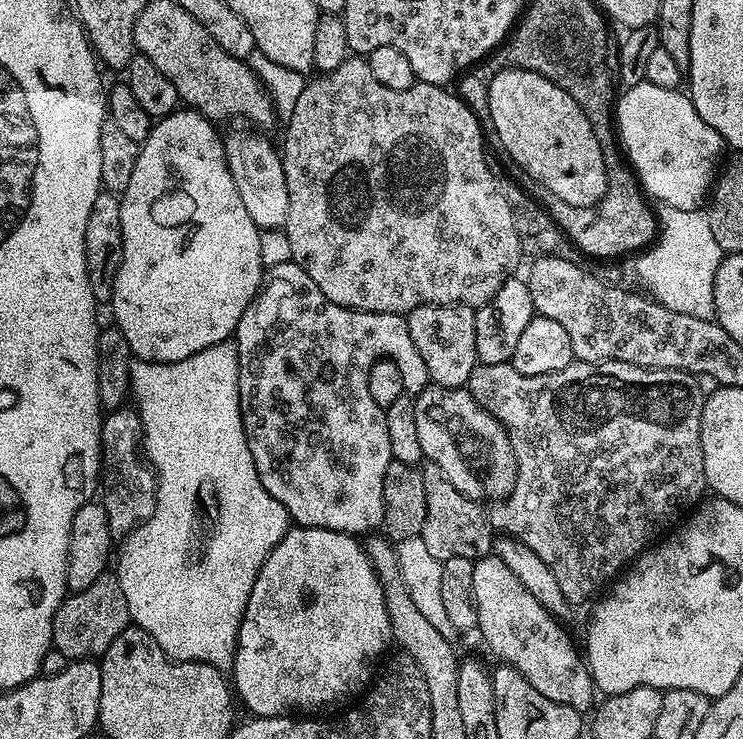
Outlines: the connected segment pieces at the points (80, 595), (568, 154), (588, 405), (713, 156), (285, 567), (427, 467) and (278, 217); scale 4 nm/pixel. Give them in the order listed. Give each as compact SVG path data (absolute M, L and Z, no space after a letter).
M107 571L94 578L86 590L65 595L52 619L52 648L69 661L99 658L129 624L126 594L122 594L120 579Z
M511 66L505 67L505 69L505 72L497 71L490 82L490 118L494 118L496 133L500 139L499 147L501 149L505 148L508 151L509 158L529 176L527 179L541 184L545 192L562 198L562 202L566 202L571 208L594 208L596 203L603 198L604 191L608 189L608 171L606 170L606 162L602 154L602 146L598 142L598 138L594 134L594 130L590 126L586 114L582 114L582 106L578 106L578 102L574 102L574 98L570 94L566 94L566 90L562 90L542 74L531 72L530 70L522 70L521 68L513 68Z
M607 360L601 364L574 362L566 366L566 370L558 370L554 374L531 376L530 374L518 374L518 370L514 370L510 362L498 365L477 363L476 369L472 371L470 391L478 402L478 406L485 408L508 432L510 446L514 450L516 459L516 484L512 487L510 495L503 502L495 505L495 527L501 533L512 536L515 540L521 540L534 554L538 554L538 558L542 558L542 562L546 562L546 566L550 566L550 570L554 570L554 578L558 578L558 586L562 589L562 594L568 600L569 605L576 606L583 600L590 599L604 583L607 585L621 569L631 565L632 561L653 541L663 537L669 531L667 528L680 515L683 517L689 510L695 509L705 495L703 492L706 492L706 485L702 466L702 446L700 445L705 393L693 373L679 372L669 368L643 368L637 364Z
M644 81L625 89L619 95L614 108L614 120L621 147L643 191L651 199L656 198L665 207L678 210L698 210L705 205L715 183L721 163L720 156L726 145L721 135L712 126L707 126L706 122L703 122L689 95L679 89L667 90Z
M292 526L289 527L288 533L274 546L274 550L270 550L266 562L262 562L262 570L254 582L254 590L250 590L250 602L246 602L246 614L240 623L240 642L236 645L236 656L232 659L230 678L234 683L234 692L239 703L241 700L252 711L249 713L253 717L320 718L325 714L332 714L343 709L349 702L355 701L373 683L374 673L377 671L376 663L379 662L380 655L387 650L388 644L390 648L392 643L392 627L390 626L390 614L386 614L384 591L370 558L364 553L363 543L355 535L346 532Z
M428 462L423 465L422 471L426 482L426 526L422 526L419 536L426 542L430 554L440 561L470 558L473 562L489 555L494 548L494 528L489 513L487 516L477 501L466 498L466 494L458 490L450 478L442 474L442 466Z
M256 130L248 132L232 132L223 137L224 153L238 186L238 194L242 194L242 206L246 206L246 214L261 230L280 230L290 214L290 194L286 190L286 174L281 153L267 140L267 135Z

